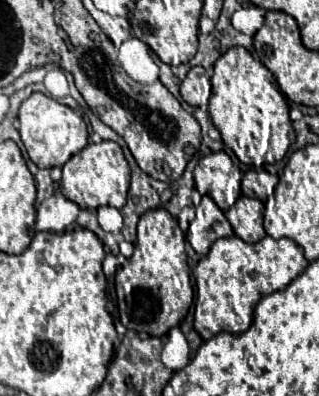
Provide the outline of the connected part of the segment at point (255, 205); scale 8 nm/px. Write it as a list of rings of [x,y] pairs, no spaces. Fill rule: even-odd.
[[[241,195],[225,215],[237,237],[241,237],[247,243],[257,243],[259,239],[265,237],[263,211],[265,211],[265,205],[259,199]]]

